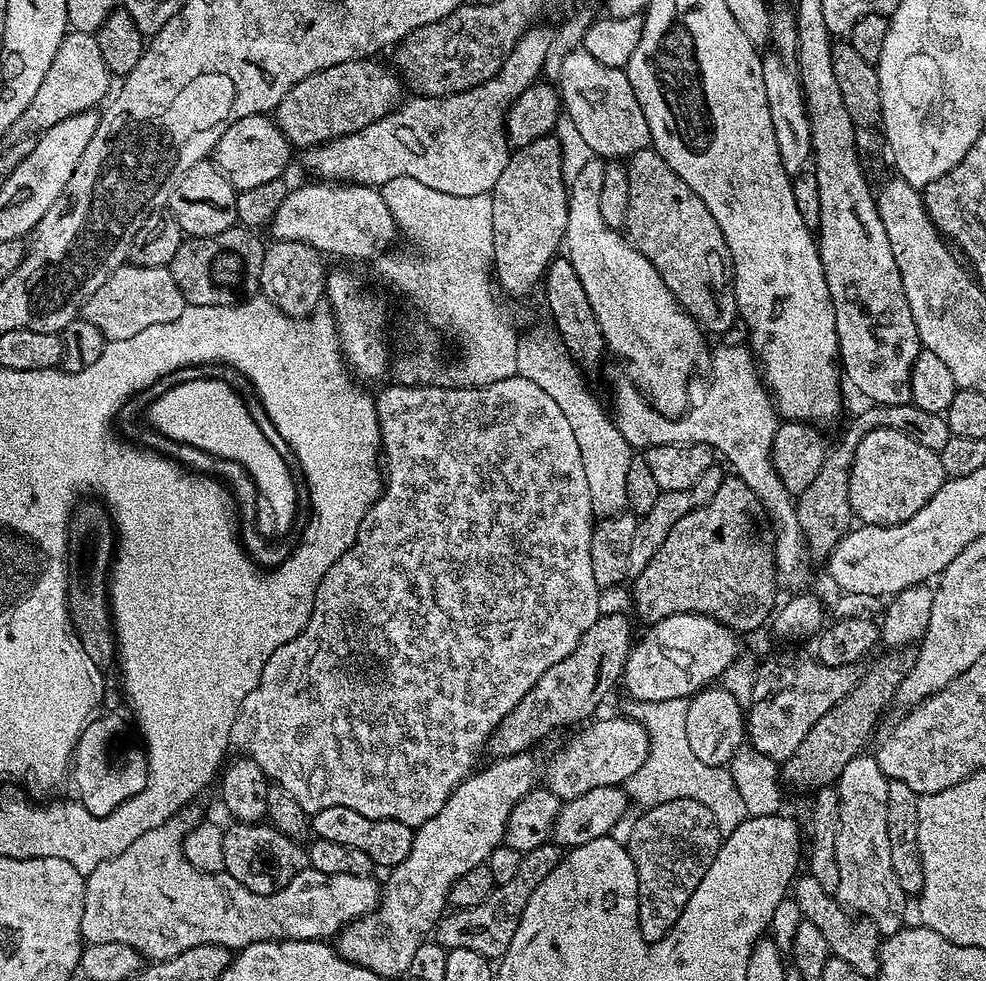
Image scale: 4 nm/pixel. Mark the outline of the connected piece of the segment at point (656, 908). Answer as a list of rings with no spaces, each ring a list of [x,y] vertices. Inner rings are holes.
[[[690,798],[662,802],[641,811],[640,814],[636,821],[631,821],[626,847],[638,874],[640,933],[644,940],[655,942],[666,936],[678,922],[678,918],[684,913],[684,907],[690,902],[690,894],[694,894],[694,890],[698,890],[698,882],[706,878],[706,870],[710,870],[710,862],[714,862],[720,849],[722,835],[714,814],[701,802]]]

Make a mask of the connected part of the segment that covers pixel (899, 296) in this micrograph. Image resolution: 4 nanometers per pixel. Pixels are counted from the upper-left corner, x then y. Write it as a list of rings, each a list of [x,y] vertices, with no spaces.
[[[815,152],[812,159],[820,197],[816,237],[827,289],[835,310],[835,332],[838,334],[842,372],[847,383],[849,380],[872,404],[910,404],[910,370],[922,345],[886,228],[878,214],[875,193],[866,180],[865,167],[856,168],[860,162],[860,156],[852,156],[852,160],[848,160],[848,156],[828,156],[828,160],[824,160],[824,152]]]

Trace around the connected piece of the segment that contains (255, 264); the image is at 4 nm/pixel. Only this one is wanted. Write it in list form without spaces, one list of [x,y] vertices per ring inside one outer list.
[[[233,226],[222,230],[222,234],[185,238],[170,265],[185,301],[194,306],[230,306],[257,295],[266,244],[256,236],[251,228]]]

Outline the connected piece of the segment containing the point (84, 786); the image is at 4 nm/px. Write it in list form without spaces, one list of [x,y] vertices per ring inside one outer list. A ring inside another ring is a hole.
[[[105,714],[97,720],[91,720],[82,730],[82,738],[78,738],[76,752],[72,755],[71,783],[76,783],[80,791],[79,803],[84,809],[95,816],[108,816],[119,804],[127,802],[129,795],[144,789],[145,773],[140,772],[132,764],[143,765],[145,753],[139,747],[120,748],[120,731],[124,724],[116,714]]]

